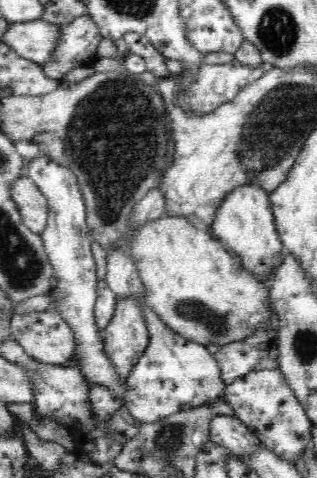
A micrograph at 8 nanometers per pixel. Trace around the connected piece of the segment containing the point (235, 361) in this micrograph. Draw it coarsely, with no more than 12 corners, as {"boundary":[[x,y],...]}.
{"boundary":[[279,319],[214,354],[226,385],[279,366]]}

